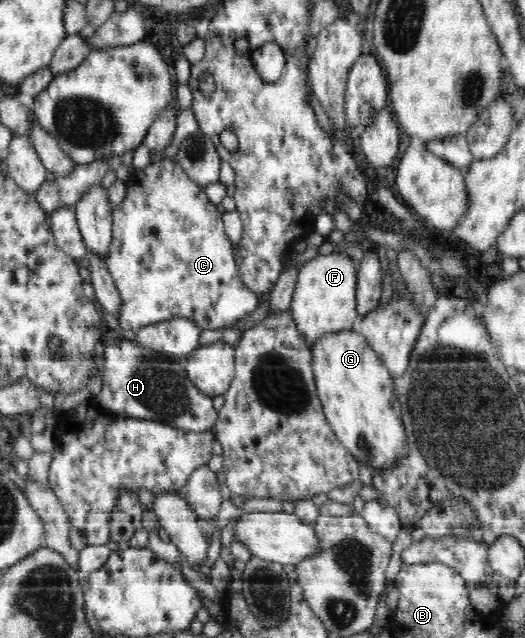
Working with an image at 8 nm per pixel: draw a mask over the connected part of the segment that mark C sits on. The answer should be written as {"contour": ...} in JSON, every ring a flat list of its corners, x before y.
{"contour":[[163,157,154,158,144,169,134,169,125,184,127,187,126,196,121,203,113,208,113,235,104,259,121,296,120,310,118,313,121,333,130,334,135,329,144,325,159,323,175,316,183,316,195,320,199,324,201,331,204,329,216,330,217,328,236,329,237,323,259,305,262,297,251,291,243,283,241,274,239,274,239,268,237,268,237,262,235,262,234,245,224,230,222,213,217,211,217,206,214,203,211,203,211,200,204,191,204,187,192,181,177,162]]}

